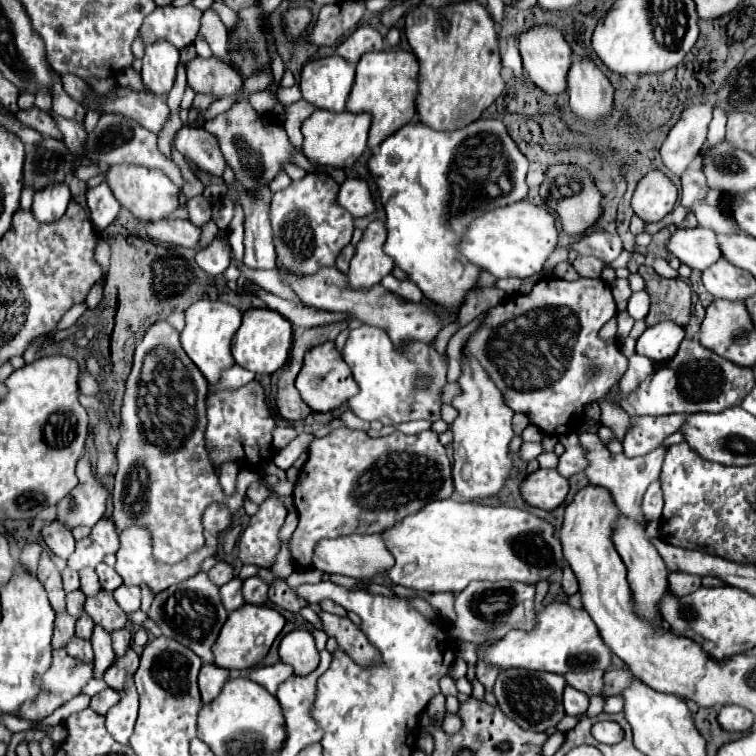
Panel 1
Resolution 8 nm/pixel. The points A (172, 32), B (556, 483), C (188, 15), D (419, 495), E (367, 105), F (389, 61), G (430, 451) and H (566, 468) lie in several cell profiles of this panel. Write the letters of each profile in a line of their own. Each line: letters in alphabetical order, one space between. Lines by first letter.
A C
B
D G
E F
H

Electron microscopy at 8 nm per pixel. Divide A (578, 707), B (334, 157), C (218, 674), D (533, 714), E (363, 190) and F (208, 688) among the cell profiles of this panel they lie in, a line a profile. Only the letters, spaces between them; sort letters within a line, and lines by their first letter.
A
B
C F
D
E

